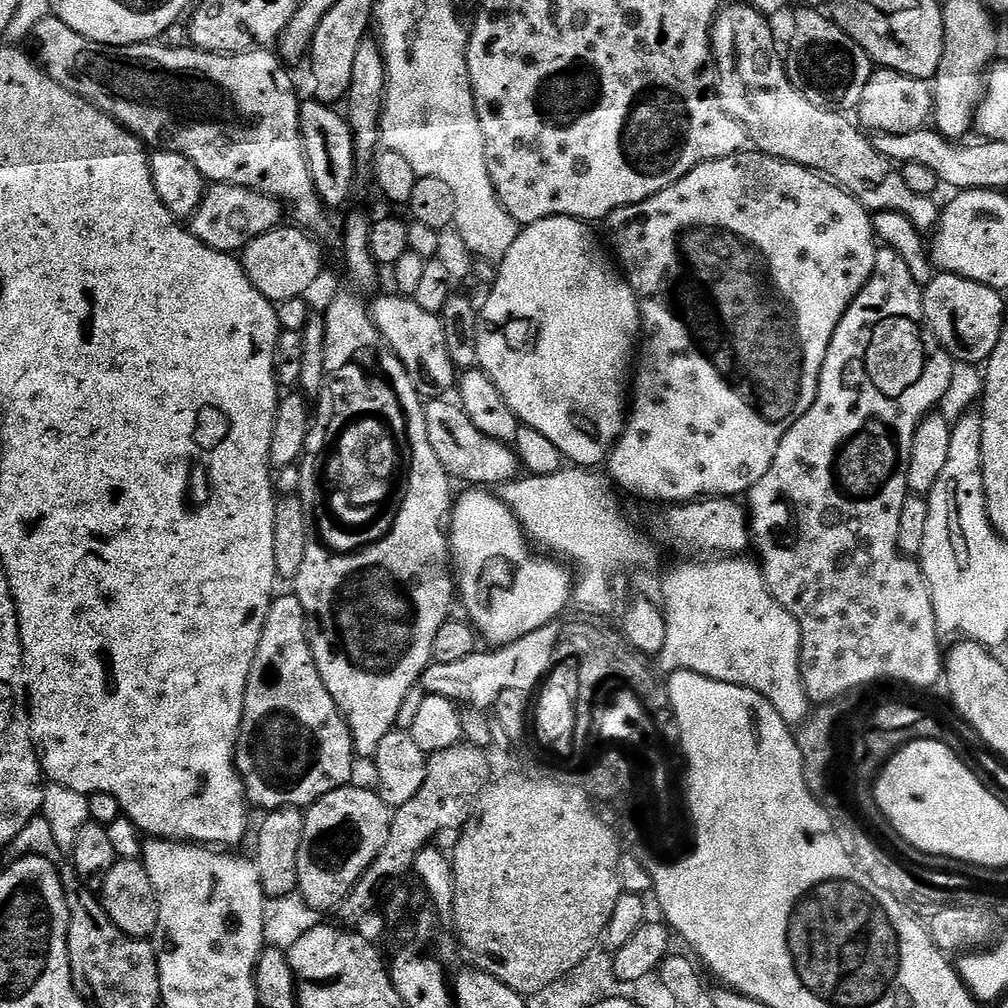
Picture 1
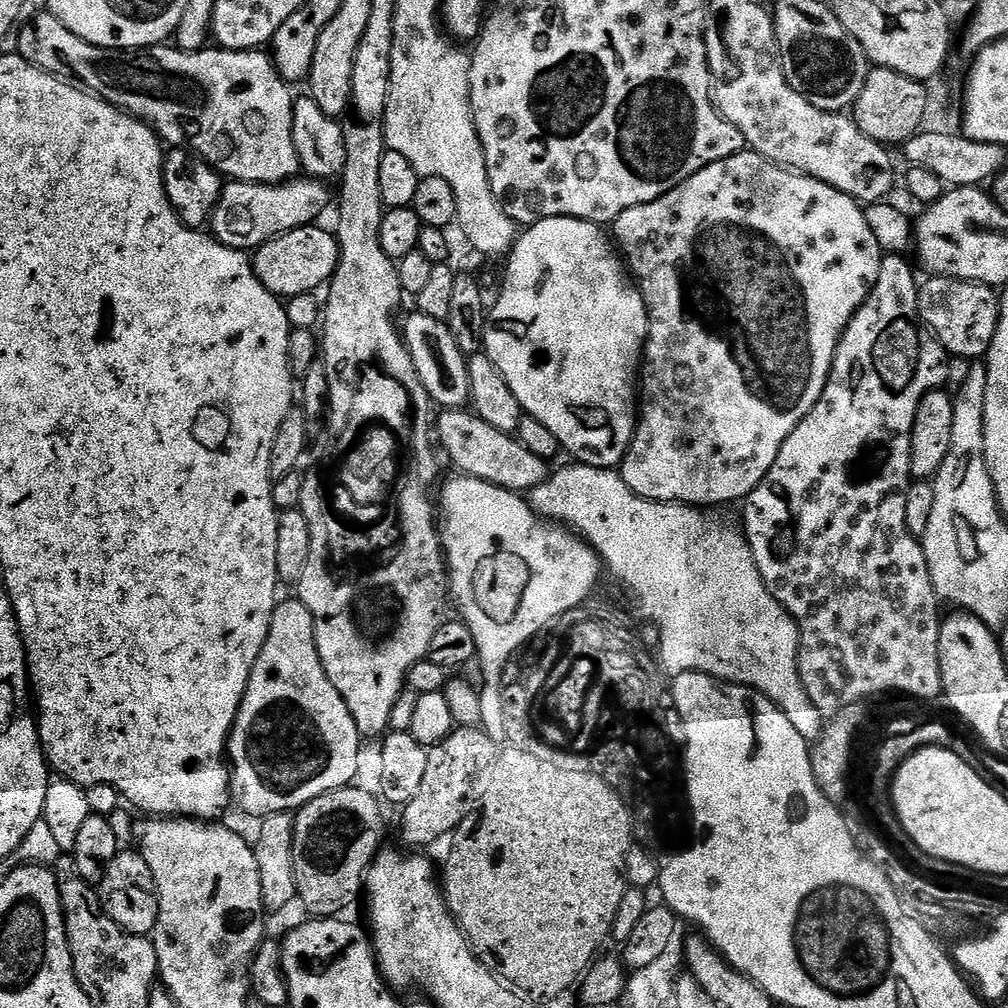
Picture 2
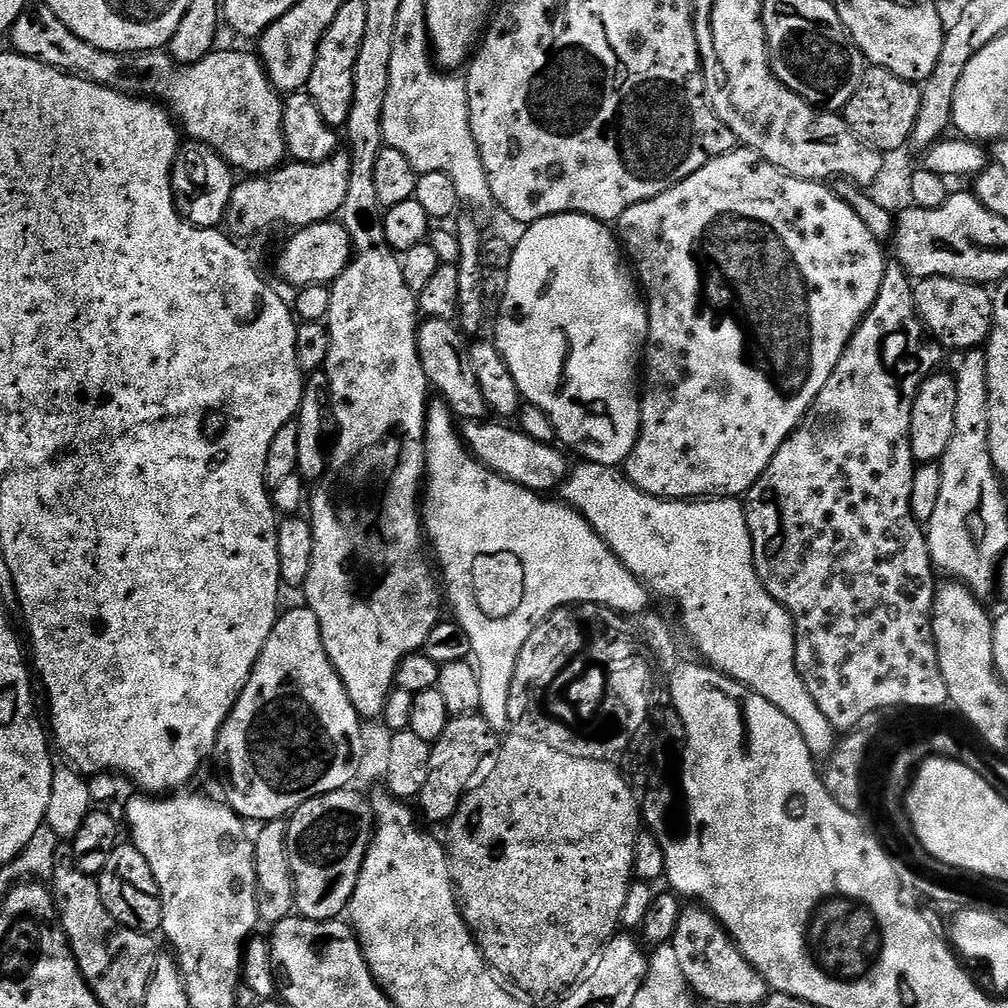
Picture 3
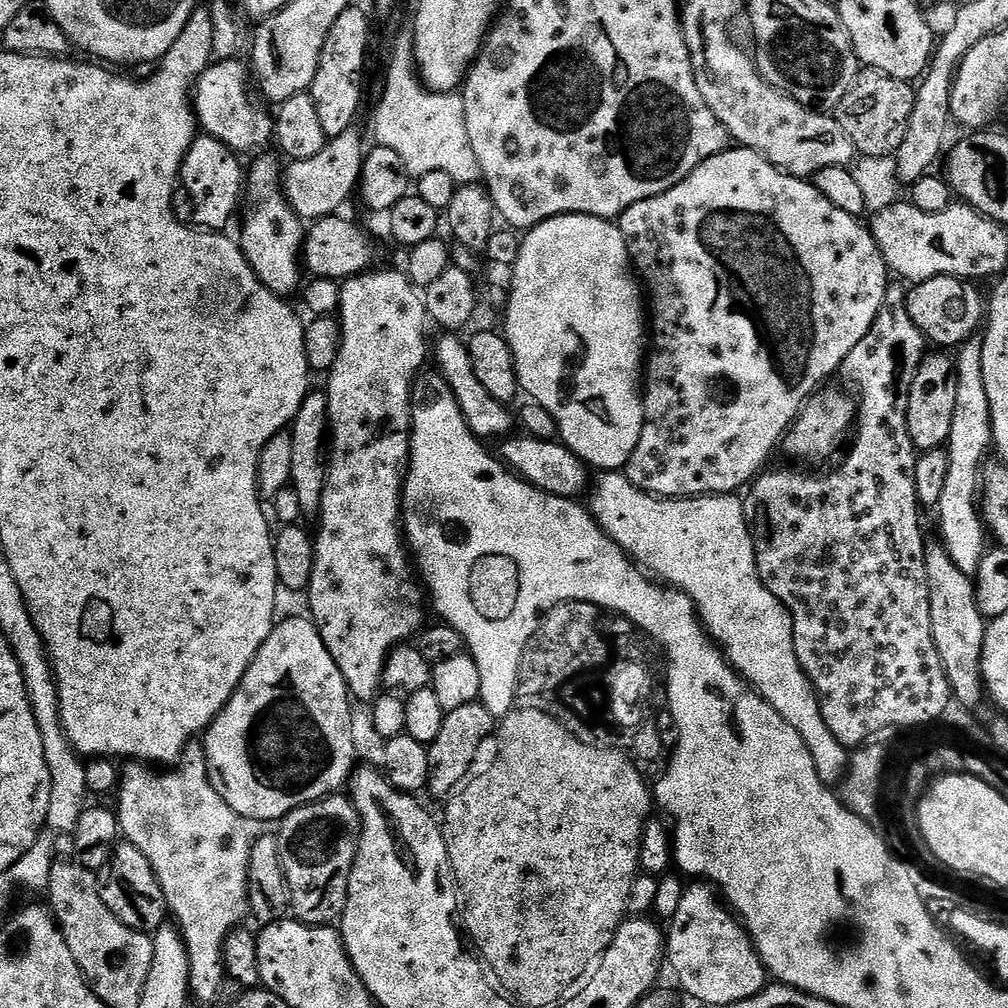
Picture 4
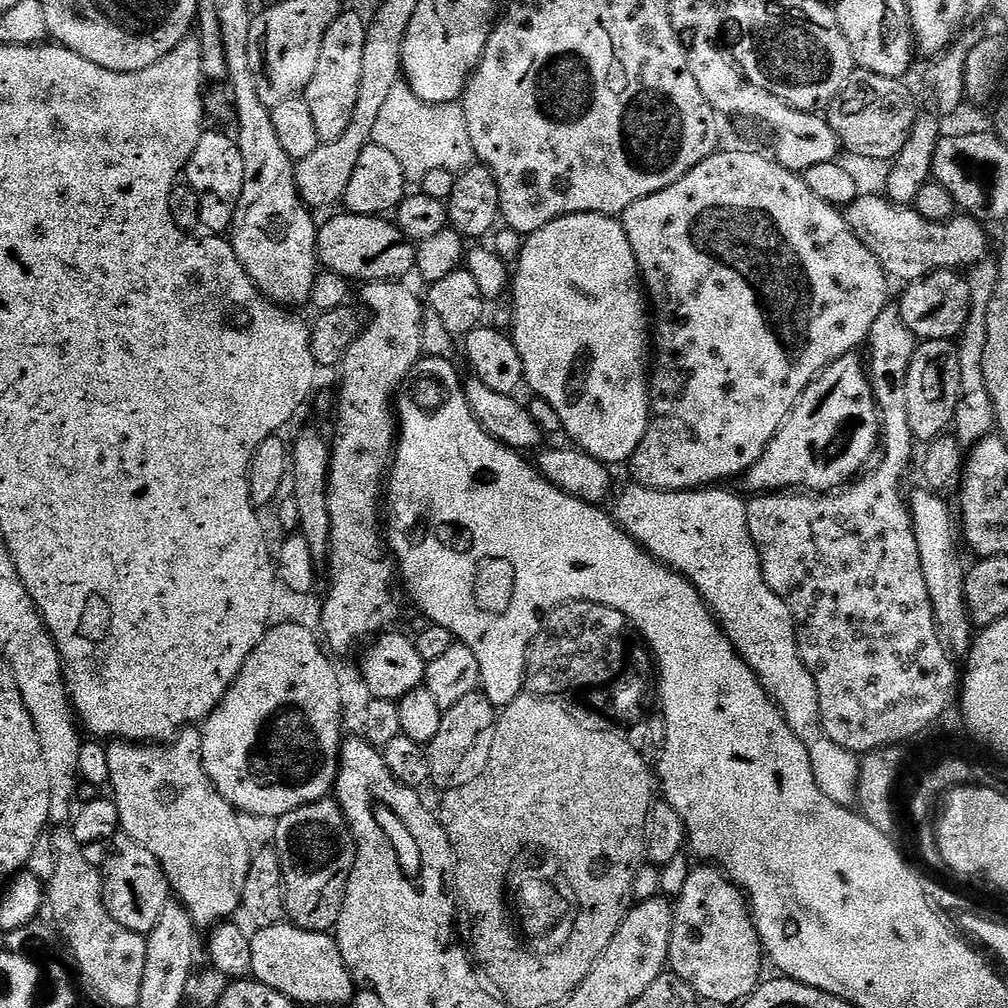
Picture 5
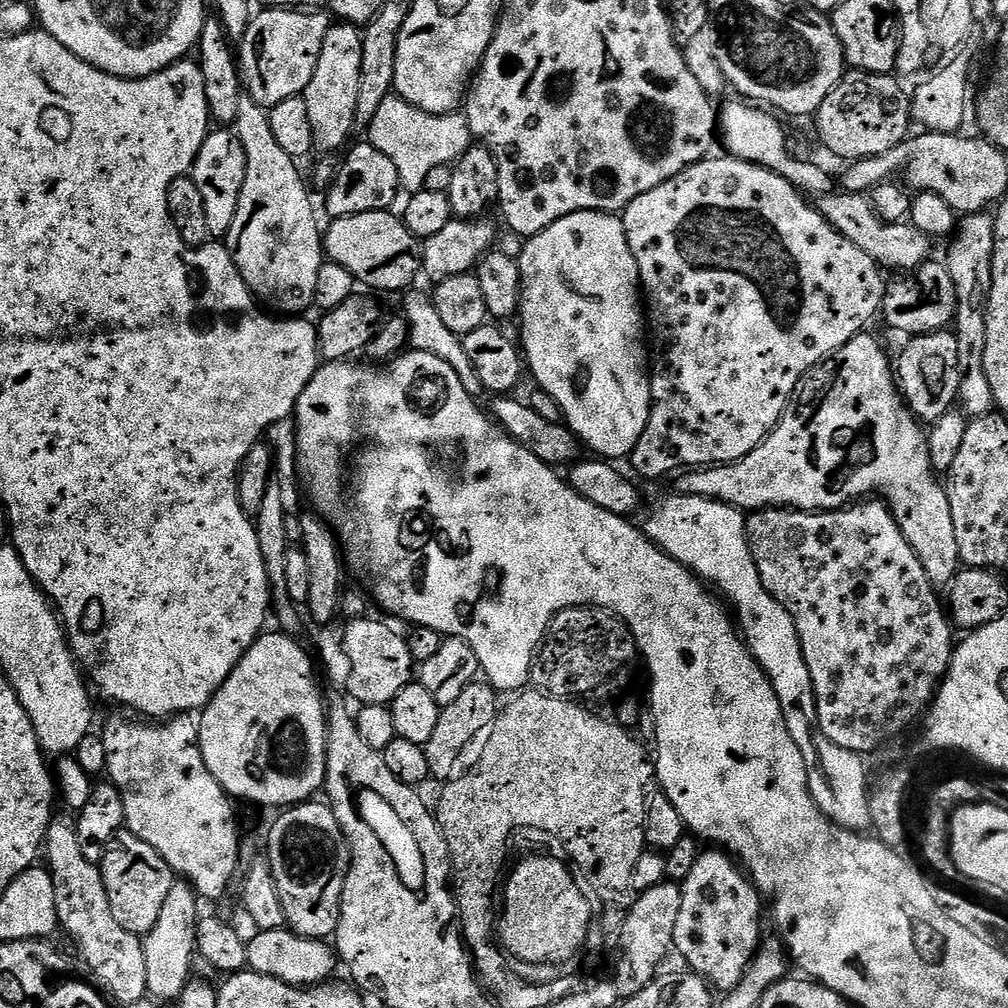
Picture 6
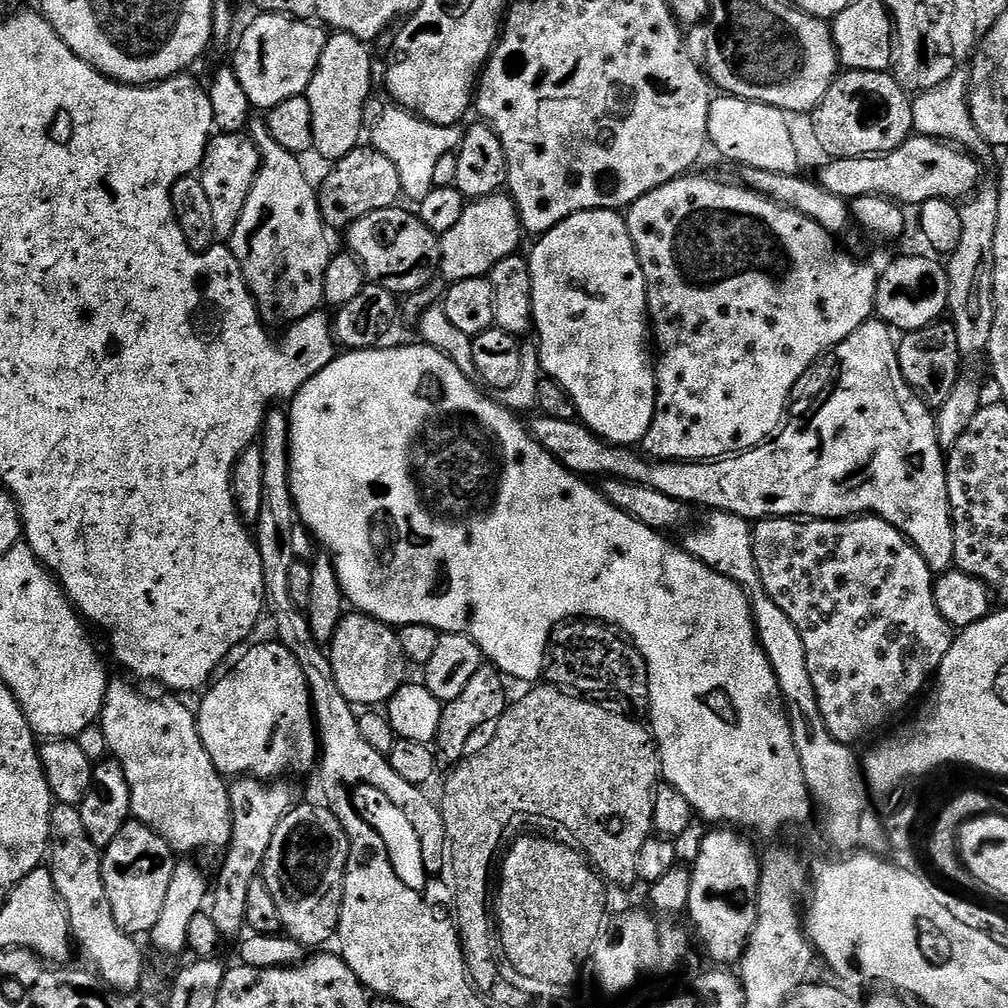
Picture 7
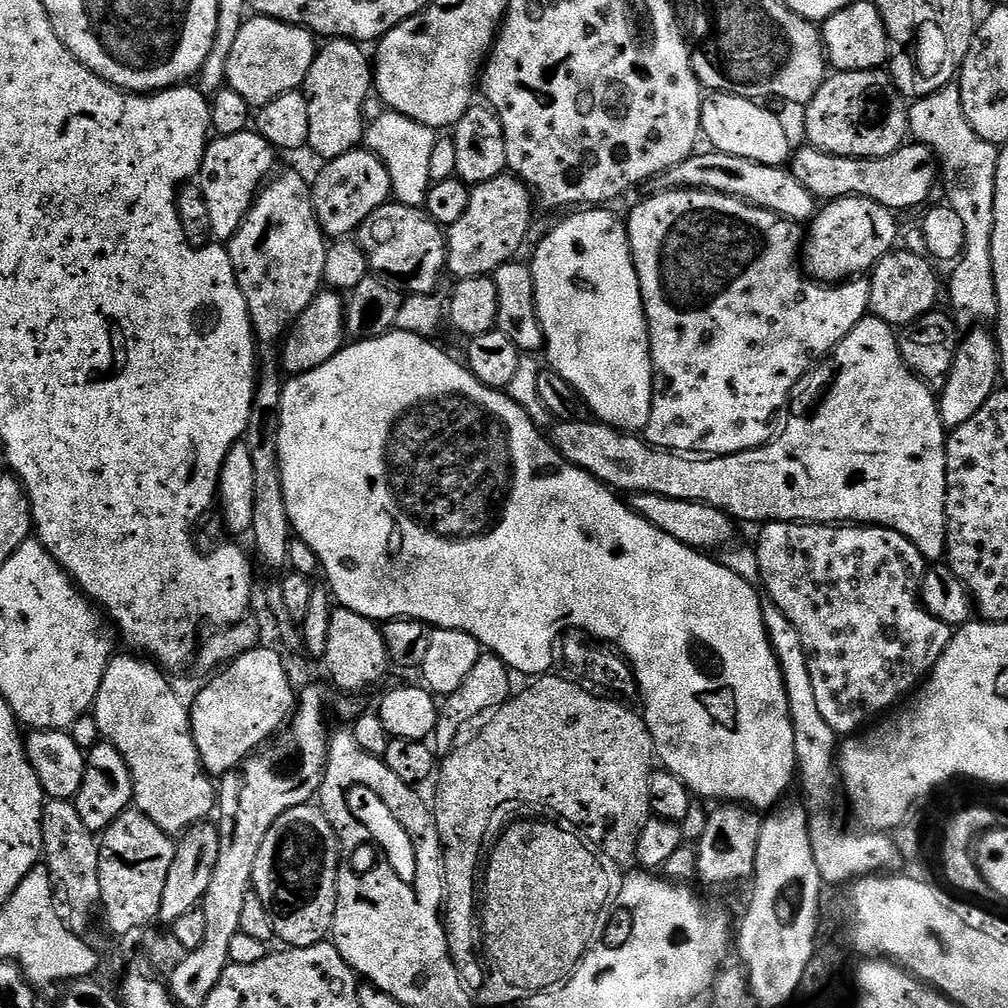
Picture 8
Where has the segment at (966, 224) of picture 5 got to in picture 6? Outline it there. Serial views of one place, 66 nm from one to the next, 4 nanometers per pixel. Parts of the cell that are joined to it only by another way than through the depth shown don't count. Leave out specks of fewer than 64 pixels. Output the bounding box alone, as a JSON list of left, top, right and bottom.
[818,190,933,274]

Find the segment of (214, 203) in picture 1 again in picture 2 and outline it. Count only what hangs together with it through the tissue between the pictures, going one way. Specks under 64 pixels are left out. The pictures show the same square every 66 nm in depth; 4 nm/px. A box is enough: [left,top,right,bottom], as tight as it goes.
[210,178,334,250]

